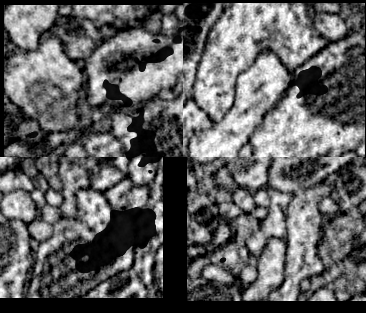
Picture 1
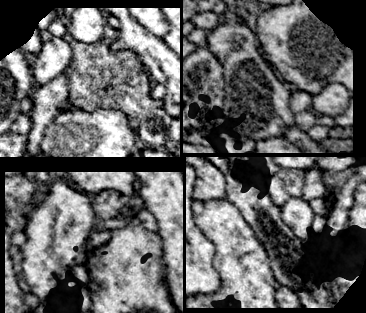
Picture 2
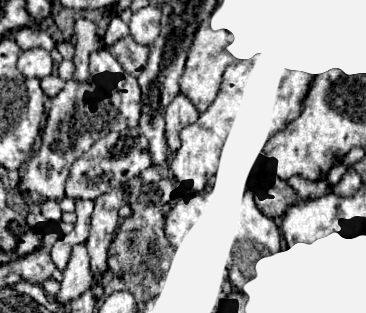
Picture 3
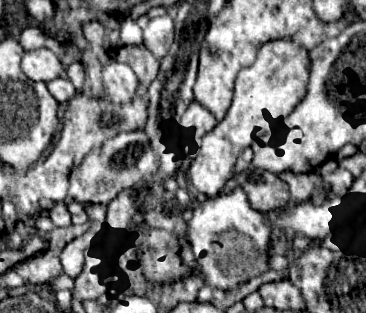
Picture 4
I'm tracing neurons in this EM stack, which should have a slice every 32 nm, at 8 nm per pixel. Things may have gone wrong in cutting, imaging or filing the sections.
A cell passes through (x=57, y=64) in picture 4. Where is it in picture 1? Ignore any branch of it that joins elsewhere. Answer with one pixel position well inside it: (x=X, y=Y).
(x=18, y=205)

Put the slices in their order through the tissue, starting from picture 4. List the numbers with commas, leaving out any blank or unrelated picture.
4, 3, 2, 1

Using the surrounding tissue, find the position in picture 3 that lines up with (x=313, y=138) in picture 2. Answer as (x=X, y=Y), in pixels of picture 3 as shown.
(x=73, y=52)

